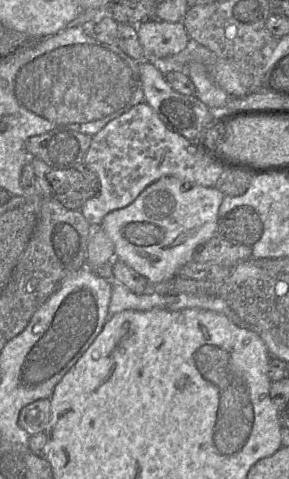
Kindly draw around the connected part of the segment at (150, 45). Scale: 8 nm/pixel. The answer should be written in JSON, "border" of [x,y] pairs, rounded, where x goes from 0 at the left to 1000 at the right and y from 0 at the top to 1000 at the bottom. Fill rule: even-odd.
{"border":[[[522,40],[481,48],[471,58],[509,127],[547,129],[602,117],[654,90],[654,73],[630,46]]]}

